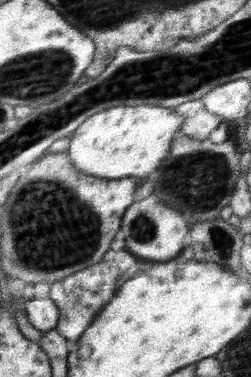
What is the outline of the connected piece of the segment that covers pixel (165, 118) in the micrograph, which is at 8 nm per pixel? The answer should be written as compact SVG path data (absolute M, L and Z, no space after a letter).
M142 105L119 106L93 114L71 135L67 154L77 170L97 178L147 176L171 152L174 141L187 120L175 109Z

